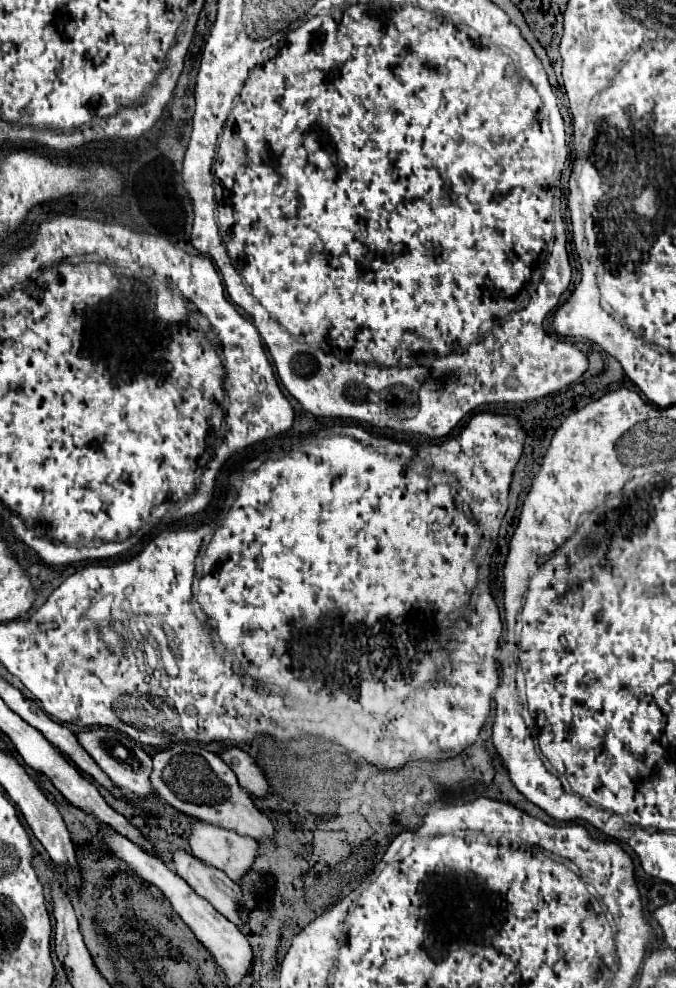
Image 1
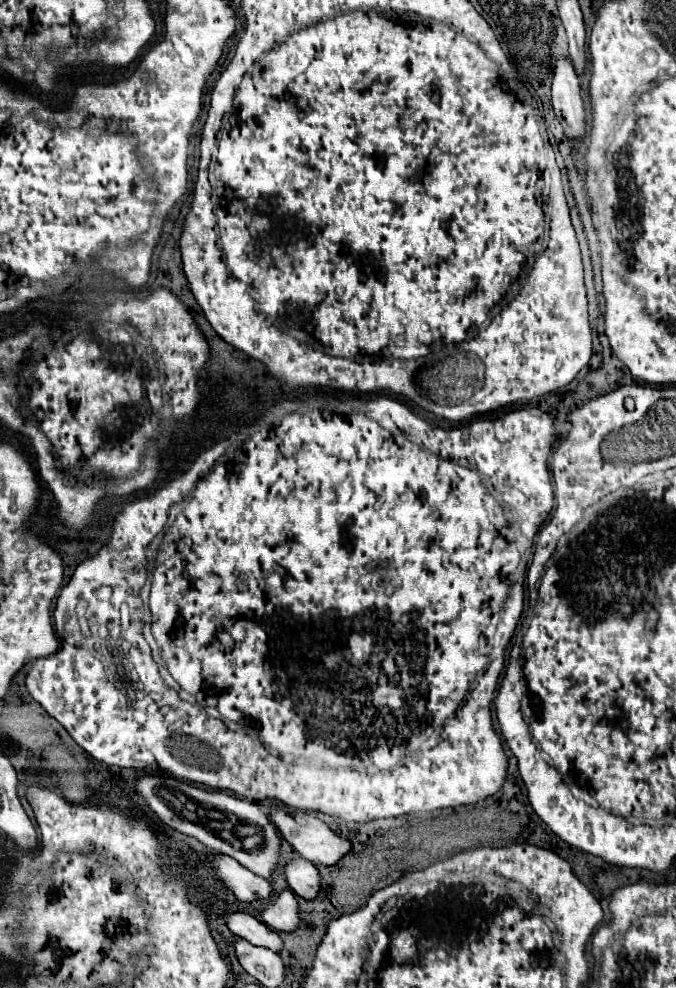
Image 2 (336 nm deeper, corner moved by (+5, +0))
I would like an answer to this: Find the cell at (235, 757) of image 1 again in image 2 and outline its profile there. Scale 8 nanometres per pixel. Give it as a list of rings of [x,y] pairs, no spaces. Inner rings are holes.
[[[271,807],[269,811],[271,821],[277,825],[277,829],[283,833],[283,839],[289,841],[293,845],[295,851],[299,851],[299,855],[303,859],[309,859],[311,863],[319,863],[319,865],[335,865],[341,857],[345,857],[351,851],[351,841],[335,835],[321,819],[303,813],[303,811],[287,811],[285,807]]]

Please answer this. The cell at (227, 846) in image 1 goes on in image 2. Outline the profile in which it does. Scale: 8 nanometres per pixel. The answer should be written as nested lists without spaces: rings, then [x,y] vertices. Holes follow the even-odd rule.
[[[281,891],[279,895],[275,893],[267,907],[261,911],[261,919],[265,925],[279,933],[293,933],[301,925],[295,893],[291,891]]]

